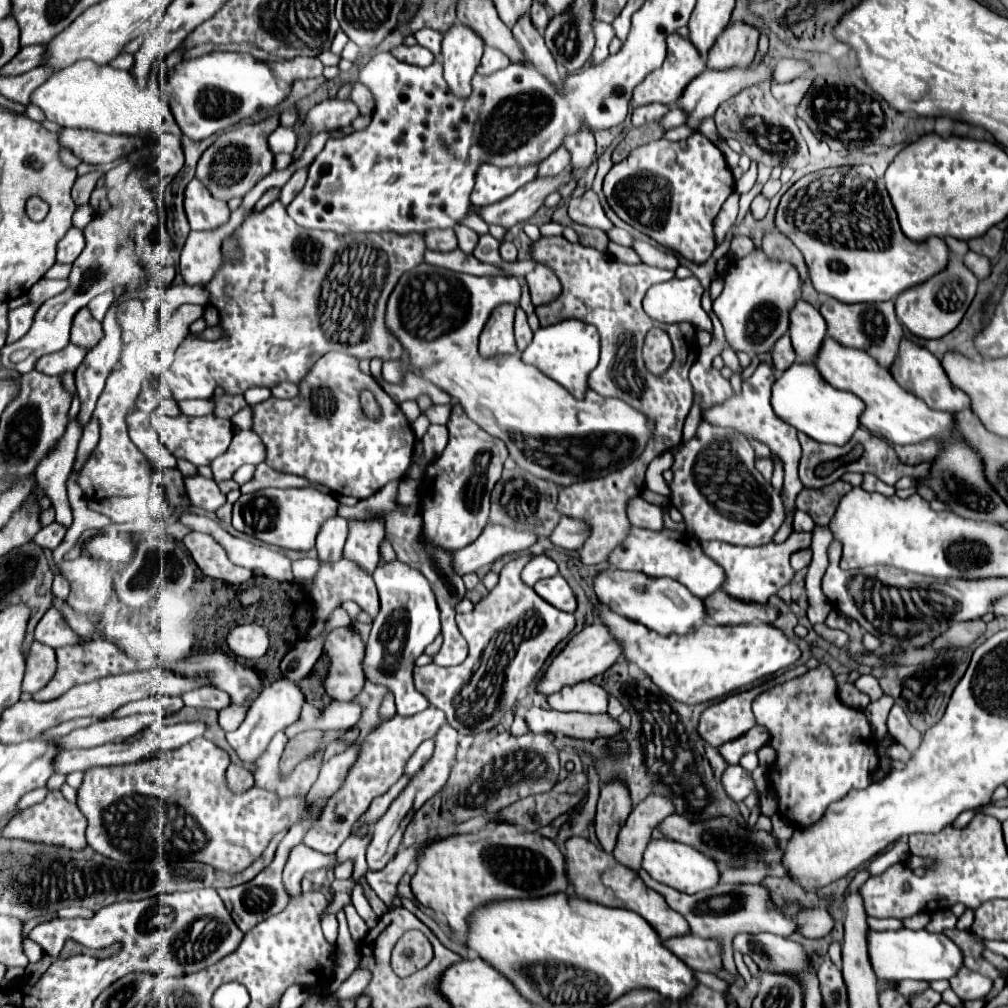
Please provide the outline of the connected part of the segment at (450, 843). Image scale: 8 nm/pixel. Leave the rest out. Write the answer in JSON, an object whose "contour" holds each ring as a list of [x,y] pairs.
{"contour":[[[502,823],[496,829],[482,829],[468,835],[432,837],[420,851],[418,869],[410,881],[416,901],[442,913],[452,931],[466,935],[468,915],[494,899],[544,897],[550,893],[568,893],[564,855],[556,843],[540,833],[520,831]]]}

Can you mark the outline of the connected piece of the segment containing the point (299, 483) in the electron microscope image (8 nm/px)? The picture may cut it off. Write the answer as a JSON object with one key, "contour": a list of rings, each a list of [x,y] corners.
{"contour":[[[260,463],[256,465],[254,477],[248,483],[244,483],[240,489],[242,493],[254,493],[266,487],[312,487],[312,483],[306,481],[304,477],[280,473],[280,471],[270,469],[266,463]]]}

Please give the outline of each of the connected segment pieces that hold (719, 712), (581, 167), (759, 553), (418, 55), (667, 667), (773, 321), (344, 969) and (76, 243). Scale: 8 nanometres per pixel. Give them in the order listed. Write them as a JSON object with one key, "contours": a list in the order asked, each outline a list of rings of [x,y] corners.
{"contours":[[[[798,665],[798,667],[794,667],[794,669],[784,671],[782,675],[776,675],[776,677],[772,677],[772,679],[768,679],[766,683],[760,683],[758,687],[732,693],[730,697],[722,699],[722,701],[718,701],[718,703],[714,703],[714,705],[710,705],[710,707],[700,715],[700,723],[698,723],[698,733],[700,733],[700,737],[702,737],[706,743],[710,743],[712,747],[720,747],[720,745],[726,743],[726,741],[732,741],[732,739],[740,737],[742,733],[746,733],[750,727],[756,725],[756,719],[754,719],[754,713],[752,713],[752,707],[750,707],[752,701],[754,701],[754,697],[756,697],[758,693],[762,693],[764,689],[774,687],[774,685],[778,685],[778,683],[784,683],[784,681],[788,681],[788,679],[800,677],[802,673],[806,673],[806,667],[804,667],[804,665]]],[[[582,129],[582,133],[572,133],[570,137],[566,137],[564,145],[572,153],[570,167],[574,169],[576,177],[582,177],[596,155],[596,141],[594,141],[592,129]]],[[[792,533],[784,543],[768,543],[762,547],[736,547],[722,541],[704,541],[702,551],[716,561],[726,573],[726,585],[722,591],[730,593],[730,597],[740,597],[740,601],[750,601],[758,605],[766,605],[772,595],[776,595],[784,585],[792,581],[790,555],[808,549],[812,543],[812,533]]],[[[398,45],[392,49],[392,55],[398,59],[398,61],[404,61],[404,63],[410,63],[410,65],[418,65],[418,67],[428,67],[434,63],[434,55],[420,47],[420,45],[414,45],[414,47],[406,47],[406,45]]],[[[602,603],[594,607],[594,615],[610,629],[610,633],[614,633],[614,637],[618,637],[618,641],[622,641],[622,653],[630,663],[644,669],[666,695],[686,705],[724,697],[762,679],[764,675],[772,677],[774,673],[788,669],[800,657],[800,649],[788,641],[780,629],[766,623],[706,623],[702,629],[694,629],[694,633],[660,635],[636,621],[618,617],[618,613],[610,613]]],[[[754,249],[748,257],[736,261],[726,273],[722,295],[714,301],[714,313],[724,325],[726,343],[732,351],[760,355],[788,331],[788,313],[800,295],[800,277],[790,263],[766,259],[762,249]]],[[[340,909],[336,913],[338,917],[338,923],[340,923],[340,935],[338,935],[338,947],[340,947],[340,961],[338,961],[338,969],[336,969],[336,975],[332,979],[332,983],[328,983],[328,991],[336,991],[340,987],[340,983],[358,967],[358,947],[356,943],[352,941],[350,937],[350,931],[348,931],[348,923],[346,923],[346,915],[344,915],[344,909]]],[[[70,227],[68,233],[58,243],[58,263],[72,263],[84,249],[84,233],[76,227]]]]}

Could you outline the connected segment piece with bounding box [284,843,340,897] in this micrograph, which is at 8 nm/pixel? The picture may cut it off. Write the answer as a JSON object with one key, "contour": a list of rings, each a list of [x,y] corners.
{"contour":[[[296,845],[288,853],[288,861],[284,867],[284,887],[290,893],[290,897],[300,893],[300,881],[306,871],[318,869],[328,864],[340,864],[334,854],[325,855],[314,849],[308,849],[306,845]]]}

